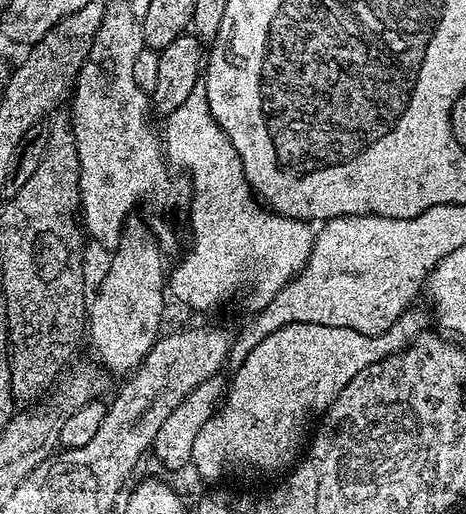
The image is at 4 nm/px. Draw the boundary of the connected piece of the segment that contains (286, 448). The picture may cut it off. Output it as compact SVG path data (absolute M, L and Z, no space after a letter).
M291 323L287 327L279 327L279 331L267 335L263 339L263 343L259 343L259 347L255 347L255 351L251 351L251 355L247 355L247 359L243 359L243 363L236 366L237 374L234 375L233 382L231 380L228 382L223 404L218 408L214 417L207 419L207 423L203 423L199 436L195 439L192 468L197 468L198 475L205 481L217 481L220 477L227 476L232 469L254 469L257 473L283 472L282 474L292 470L306 448L307 438L310 436L315 422L333 406L333 401L339 395L339 391L343 391L343 387L347 387L347 383L351 383L351 379L355 379L355 375L372 370L374 367L380 366L384 358L394 356L398 345L393 336L392 332L387 332L379 334L378 337L372 337L363 335L359 331L351 331L351 327L323 327L319 323Z

